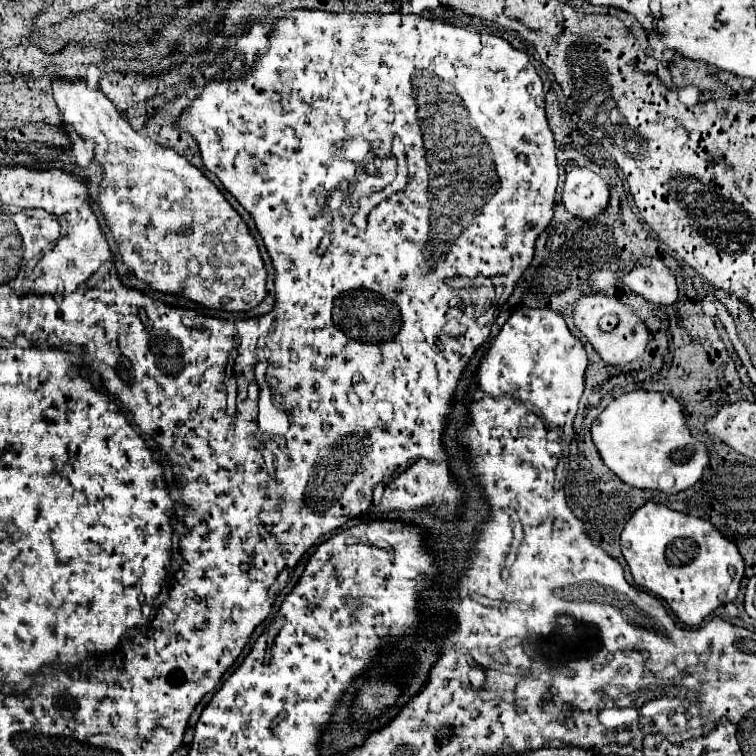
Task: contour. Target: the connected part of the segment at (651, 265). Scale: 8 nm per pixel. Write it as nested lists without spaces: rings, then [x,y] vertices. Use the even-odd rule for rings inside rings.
[[[645,257],[627,275],[631,291],[643,295],[647,301],[657,305],[671,305],[677,301],[677,283],[661,259]]]

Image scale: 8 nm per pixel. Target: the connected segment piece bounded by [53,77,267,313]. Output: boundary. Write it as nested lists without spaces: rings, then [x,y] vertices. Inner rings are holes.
[[[57,77],[53,81],[53,95],[69,129],[73,129],[83,141],[95,143],[95,161],[103,171],[97,205],[119,245],[121,261],[133,271],[133,275],[145,281],[153,291],[185,297],[203,309],[241,313],[257,307],[267,295],[267,271],[257,241],[241,215],[203,175],[203,171],[173,149],[155,143],[141,131],[135,131],[109,99],[101,91],[89,91],[85,81],[59,81]]]

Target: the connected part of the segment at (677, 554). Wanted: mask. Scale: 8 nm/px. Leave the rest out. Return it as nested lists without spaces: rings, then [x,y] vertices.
[[[647,501],[643,507],[639,507],[623,527],[621,553],[627,559],[635,583],[655,597],[663,597],[671,611],[675,611],[675,615],[689,627],[697,627],[711,611],[731,603],[737,597],[743,579],[743,557],[739,555],[737,547],[727,541],[709,521],[677,513],[653,501]]]

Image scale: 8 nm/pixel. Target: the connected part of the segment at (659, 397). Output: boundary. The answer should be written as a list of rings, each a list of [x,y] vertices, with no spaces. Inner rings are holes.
[[[633,391],[625,393],[617,399],[613,399],[603,413],[593,421],[591,425],[591,439],[603,459],[603,463],[623,481],[637,489],[657,489],[663,493],[679,493],[689,487],[693,487],[701,475],[703,469],[709,463],[707,449],[701,441],[693,439],[687,425],[681,405],[669,395],[669,393],[655,393],[655,391]]]

